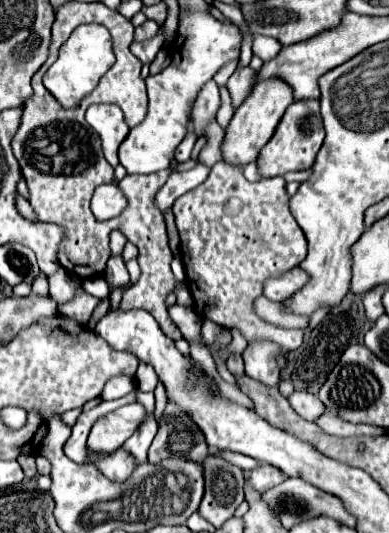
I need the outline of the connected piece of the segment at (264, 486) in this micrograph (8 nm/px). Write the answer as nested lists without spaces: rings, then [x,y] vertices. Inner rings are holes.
[[[267,464],[255,468],[255,470],[251,472],[251,476],[249,476],[249,484],[251,484],[251,488],[253,488],[257,494],[263,494],[263,492],[271,490],[273,486],[281,484],[283,480],[285,480],[283,472],[279,472],[279,470],[273,468],[273,466],[267,466]]]

